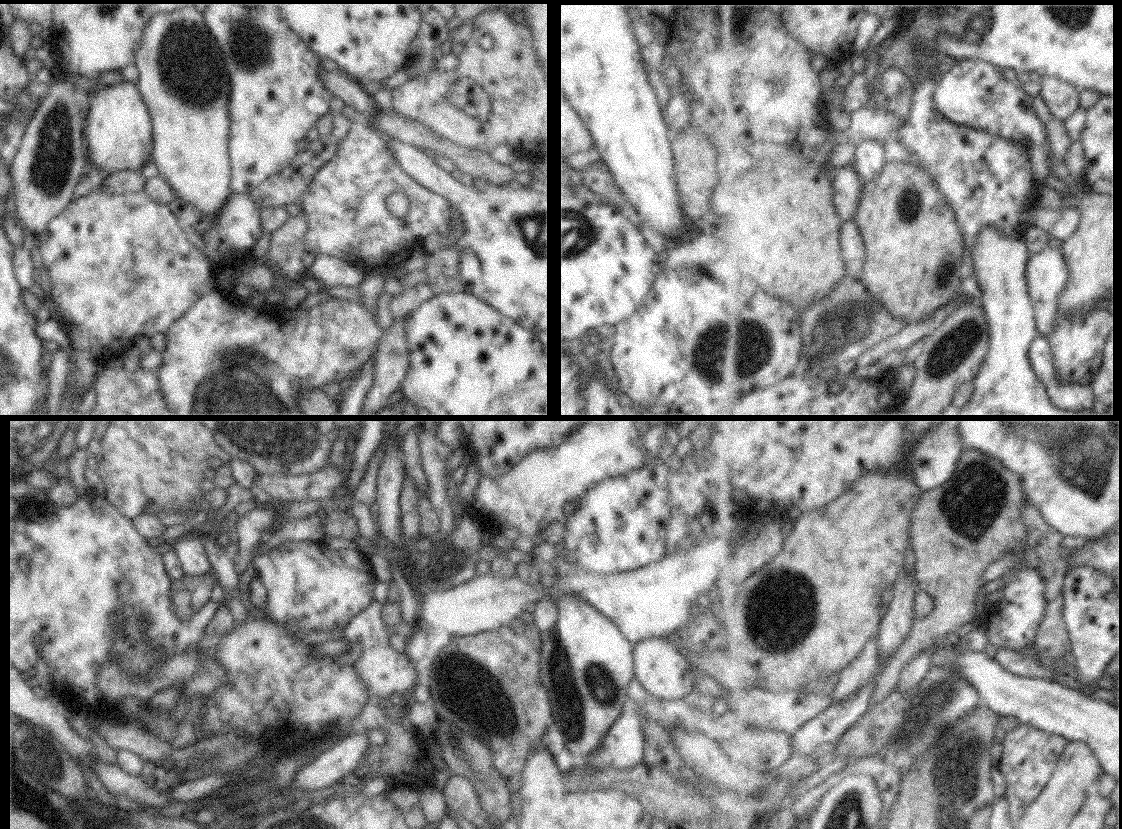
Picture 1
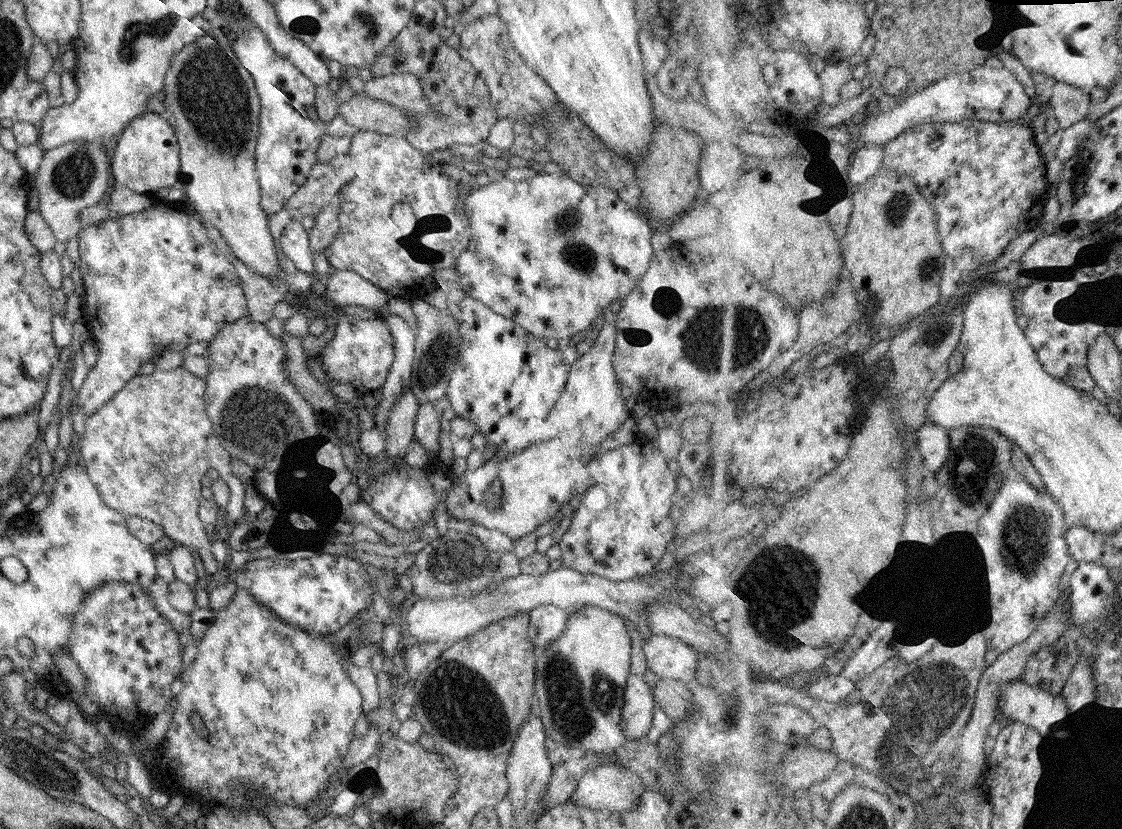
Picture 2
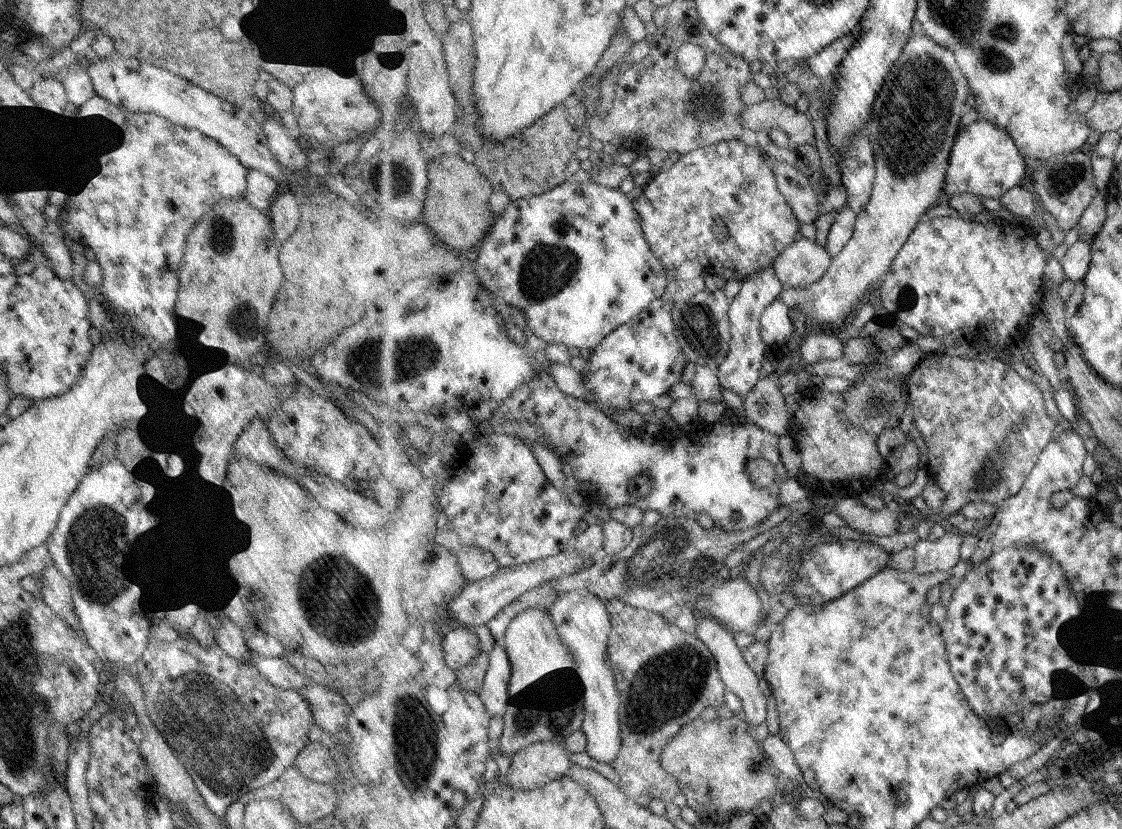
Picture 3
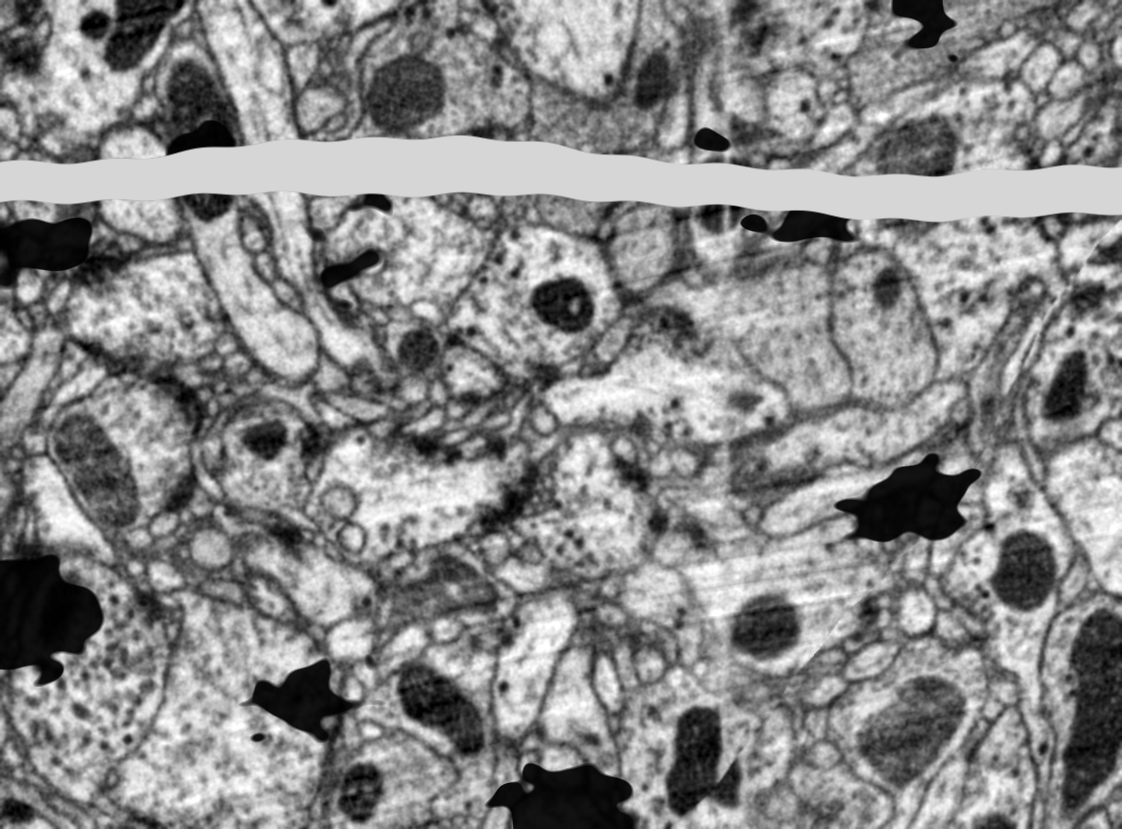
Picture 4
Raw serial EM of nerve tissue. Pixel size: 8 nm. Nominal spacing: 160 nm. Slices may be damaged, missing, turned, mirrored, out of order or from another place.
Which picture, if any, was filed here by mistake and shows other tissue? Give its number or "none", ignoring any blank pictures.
none

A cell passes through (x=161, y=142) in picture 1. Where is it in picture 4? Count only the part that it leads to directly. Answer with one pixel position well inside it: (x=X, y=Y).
(x=285, y=344)

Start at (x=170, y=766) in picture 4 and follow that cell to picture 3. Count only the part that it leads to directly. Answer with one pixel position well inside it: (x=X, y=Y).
(x=865, y=696)

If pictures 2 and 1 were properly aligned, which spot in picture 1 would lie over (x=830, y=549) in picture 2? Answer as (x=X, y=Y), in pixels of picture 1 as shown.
(x=831, y=567)

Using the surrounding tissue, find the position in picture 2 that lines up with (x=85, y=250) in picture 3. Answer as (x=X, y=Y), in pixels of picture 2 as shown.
(x=1022, y=246)

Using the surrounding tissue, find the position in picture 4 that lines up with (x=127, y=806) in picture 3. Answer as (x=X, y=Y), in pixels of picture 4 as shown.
(x=1003, y=797)

